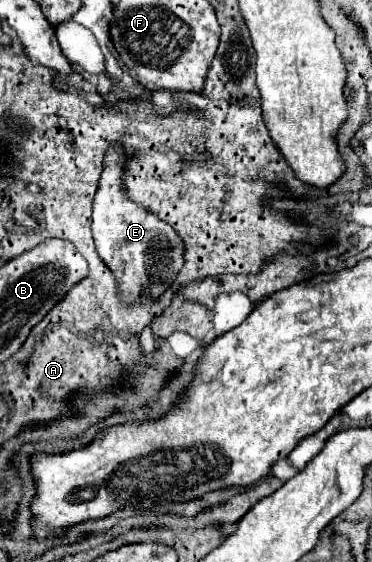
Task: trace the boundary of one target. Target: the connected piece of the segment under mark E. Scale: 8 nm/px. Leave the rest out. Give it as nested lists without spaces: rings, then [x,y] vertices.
[[[114,144],[104,160],[104,172],[100,178],[98,192],[94,196],[94,212],[92,212],[92,236],[96,244],[98,256],[112,268],[118,290],[126,302],[138,298],[142,288],[150,290],[156,298],[160,296],[176,278],[182,266],[182,242],[176,238],[176,232],[170,230],[166,222],[148,214],[142,206],[130,202],[124,194],[124,184],[120,180],[124,168],[124,152],[118,144]]]

